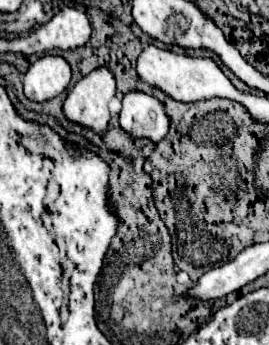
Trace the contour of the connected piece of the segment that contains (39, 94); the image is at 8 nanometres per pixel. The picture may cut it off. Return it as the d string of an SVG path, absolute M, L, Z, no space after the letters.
M42 56L30 64L22 78L24 96L34 102L52 100L68 88L70 76L70 66L62 56Z

